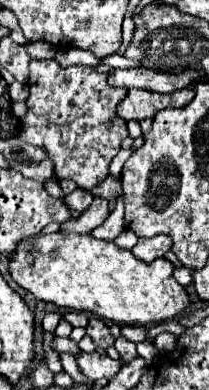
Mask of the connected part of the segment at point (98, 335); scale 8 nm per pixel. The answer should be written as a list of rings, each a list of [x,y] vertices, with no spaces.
[[[95,317],[89,319],[87,335],[89,335],[89,337],[93,339],[93,343],[95,343],[97,347],[101,347],[101,349],[111,347],[113,341],[115,341],[113,335],[111,335],[111,331],[109,331],[109,327],[107,327],[107,323],[101,321],[101,319],[95,319]]]

